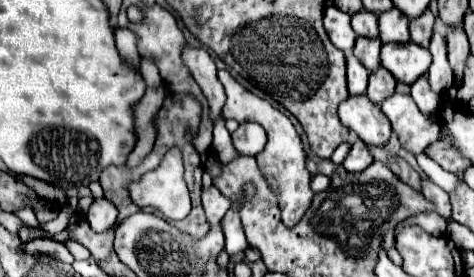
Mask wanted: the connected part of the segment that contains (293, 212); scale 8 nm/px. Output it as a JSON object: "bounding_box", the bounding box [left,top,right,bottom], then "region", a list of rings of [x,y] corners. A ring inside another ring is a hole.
{"bounding_box":[218,71,314,227],"region":[[[218,71],[218,79],[226,89],[226,103],[224,103],[222,115],[236,119],[238,123],[256,121],[266,129],[268,143],[266,143],[264,151],[256,155],[256,161],[258,161],[260,169],[268,175],[266,179],[268,179],[270,187],[278,193],[280,207],[282,207],[282,221],[288,227],[294,227],[302,219],[302,215],[308,211],[308,207],[314,199],[314,191],[310,187],[312,173],[306,169],[306,151],[304,151],[304,143],[302,143],[296,127],[284,113],[274,109],[268,101],[264,101],[264,99],[256,97],[254,93],[250,93],[248,89],[244,89],[228,71]]]}

